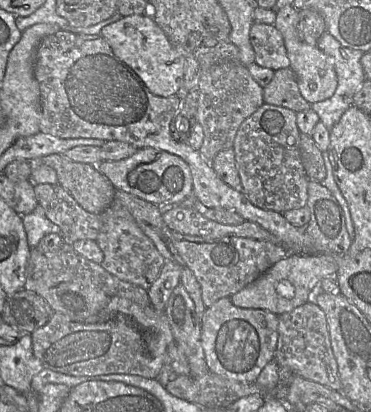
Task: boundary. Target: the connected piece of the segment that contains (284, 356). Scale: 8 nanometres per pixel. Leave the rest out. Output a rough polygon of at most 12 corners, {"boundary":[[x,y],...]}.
{"boundary":[[324,311],[278,315],[274,361],[341,391]]}

